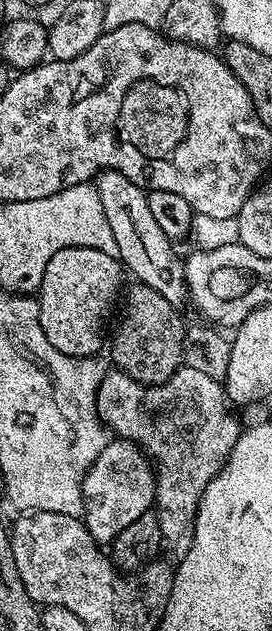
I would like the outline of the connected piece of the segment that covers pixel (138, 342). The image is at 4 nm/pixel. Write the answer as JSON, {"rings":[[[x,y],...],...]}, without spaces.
{"rings":[[[137,282],[131,285],[130,293],[129,288],[125,293],[124,303],[121,305],[122,317],[119,318],[118,329],[114,332],[114,360],[118,363],[115,365],[141,384],[162,384],[183,363],[184,323],[178,317],[179,309],[169,304],[159,292],[152,290],[152,286]]]}

